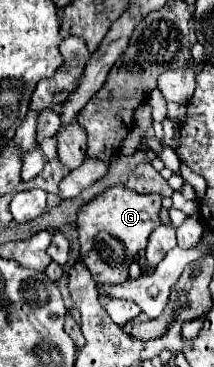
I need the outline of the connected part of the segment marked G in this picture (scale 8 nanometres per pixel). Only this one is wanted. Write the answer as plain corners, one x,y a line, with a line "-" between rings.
113,186
99,196
95,196
89,204
81,206
77,214
79,226
79,244
81,258
87,262
91,276
95,282
107,284
123,284
129,278
129,266
147,246
149,234
155,226
161,224
161,196
159,194
135,194
125,186

